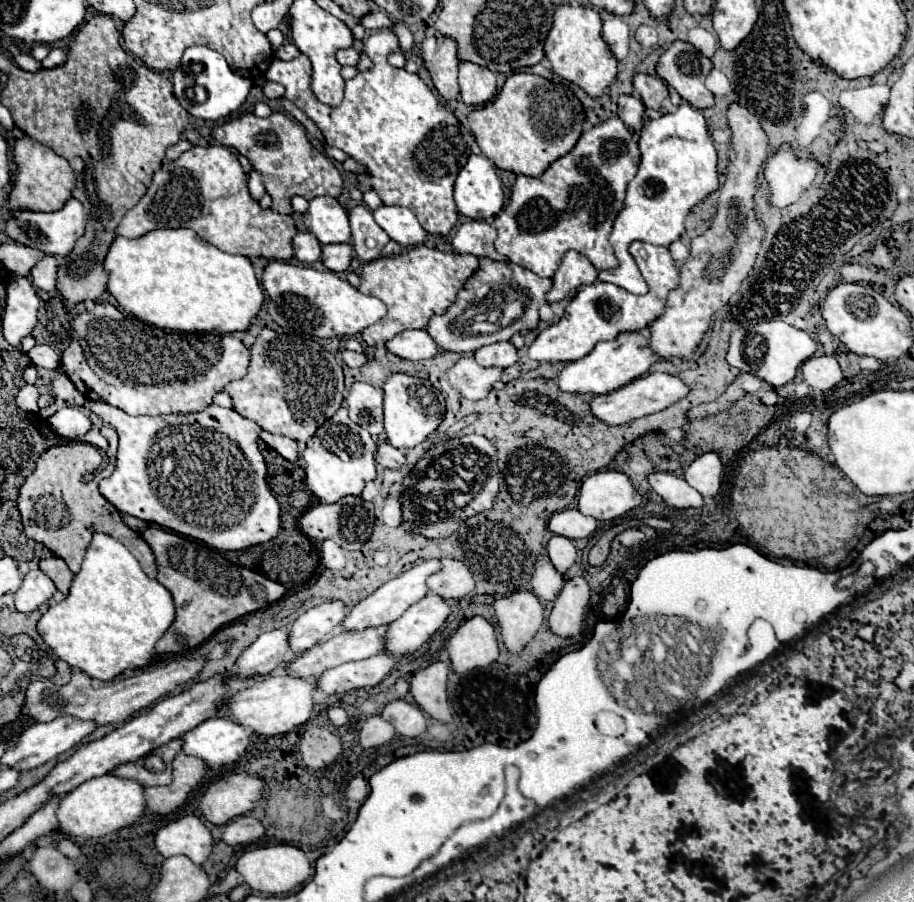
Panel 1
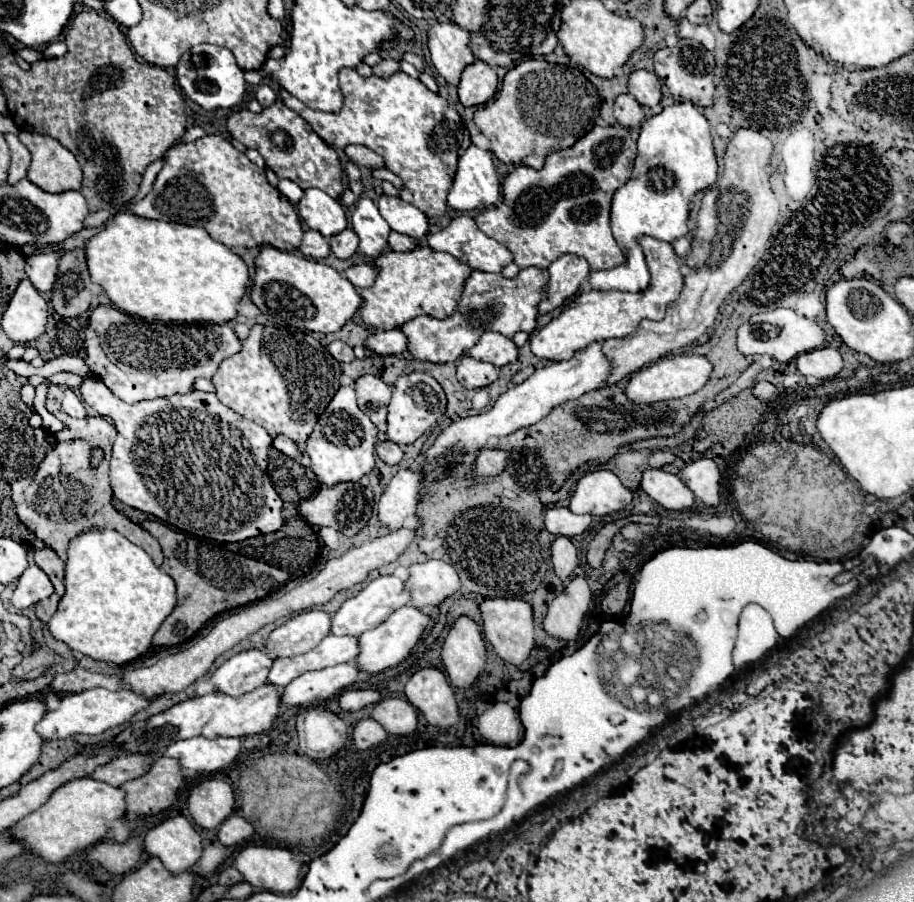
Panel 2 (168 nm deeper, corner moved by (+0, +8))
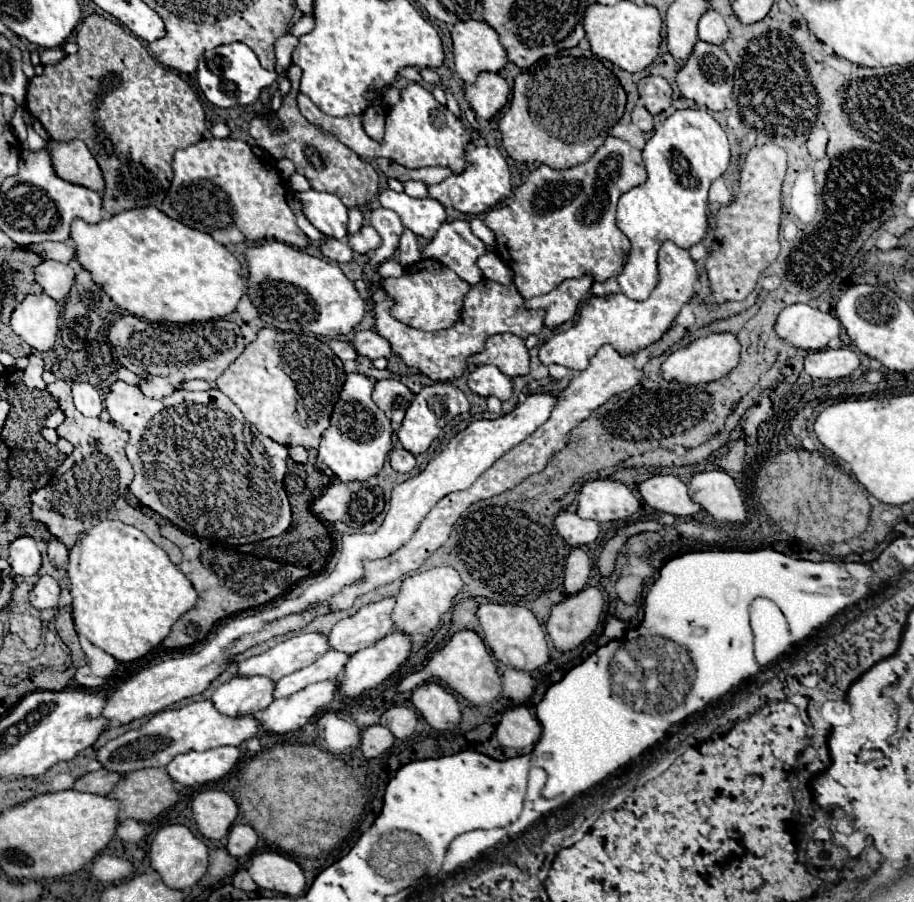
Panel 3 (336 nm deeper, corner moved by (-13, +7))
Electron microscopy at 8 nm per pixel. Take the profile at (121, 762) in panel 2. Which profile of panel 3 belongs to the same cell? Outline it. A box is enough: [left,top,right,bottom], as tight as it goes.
[75,770,127,796]

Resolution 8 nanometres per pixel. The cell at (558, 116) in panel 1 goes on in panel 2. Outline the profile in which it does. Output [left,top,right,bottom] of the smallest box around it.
[474,59,602,169]

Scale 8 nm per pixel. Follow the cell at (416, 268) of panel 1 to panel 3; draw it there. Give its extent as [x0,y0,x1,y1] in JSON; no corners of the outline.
[381,260,471,330]

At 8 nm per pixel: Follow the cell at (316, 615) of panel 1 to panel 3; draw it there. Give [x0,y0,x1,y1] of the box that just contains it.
[239,632,331,680]

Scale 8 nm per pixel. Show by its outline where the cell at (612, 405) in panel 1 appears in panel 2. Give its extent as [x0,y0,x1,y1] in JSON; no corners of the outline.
[626,355,712,403]

